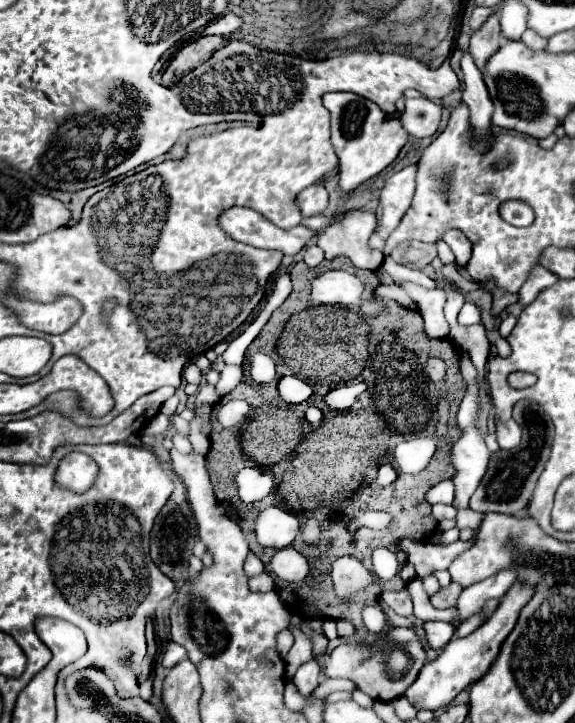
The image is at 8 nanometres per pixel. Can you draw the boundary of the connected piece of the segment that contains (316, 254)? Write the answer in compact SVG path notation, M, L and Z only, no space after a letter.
M312 243L312 245L308 245L308 247L304 249L304 263L306 263L308 267L320 265L322 259L324 259L324 251L322 251L316 243Z

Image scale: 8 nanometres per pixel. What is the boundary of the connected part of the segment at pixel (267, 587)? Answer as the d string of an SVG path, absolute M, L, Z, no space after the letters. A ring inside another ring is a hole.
M262 573L260 577L252 577L250 581L248 581L248 585L250 585L250 591L272 591L274 589L274 579L272 579L272 575L270 573Z

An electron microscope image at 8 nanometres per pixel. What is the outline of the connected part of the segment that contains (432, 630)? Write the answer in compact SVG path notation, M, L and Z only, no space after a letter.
M430 621L430 623L424 623L424 629L426 629L426 639L430 643L432 649L444 649L454 633L456 633L456 627L452 623L444 623L444 621Z

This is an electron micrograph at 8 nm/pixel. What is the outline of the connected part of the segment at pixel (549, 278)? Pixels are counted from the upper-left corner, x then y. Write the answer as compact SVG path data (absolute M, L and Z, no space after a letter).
M542 265L536 267L536 271L530 273L528 281L526 281L524 287L520 289L520 293L518 293L518 303L520 303L522 307L528 307L528 303L532 303L532 301L538 297L540 291L544 291L544 289L550 287L550 285L554 285L556 281L558 281L558 277L556 277L554 273L548 273Z

